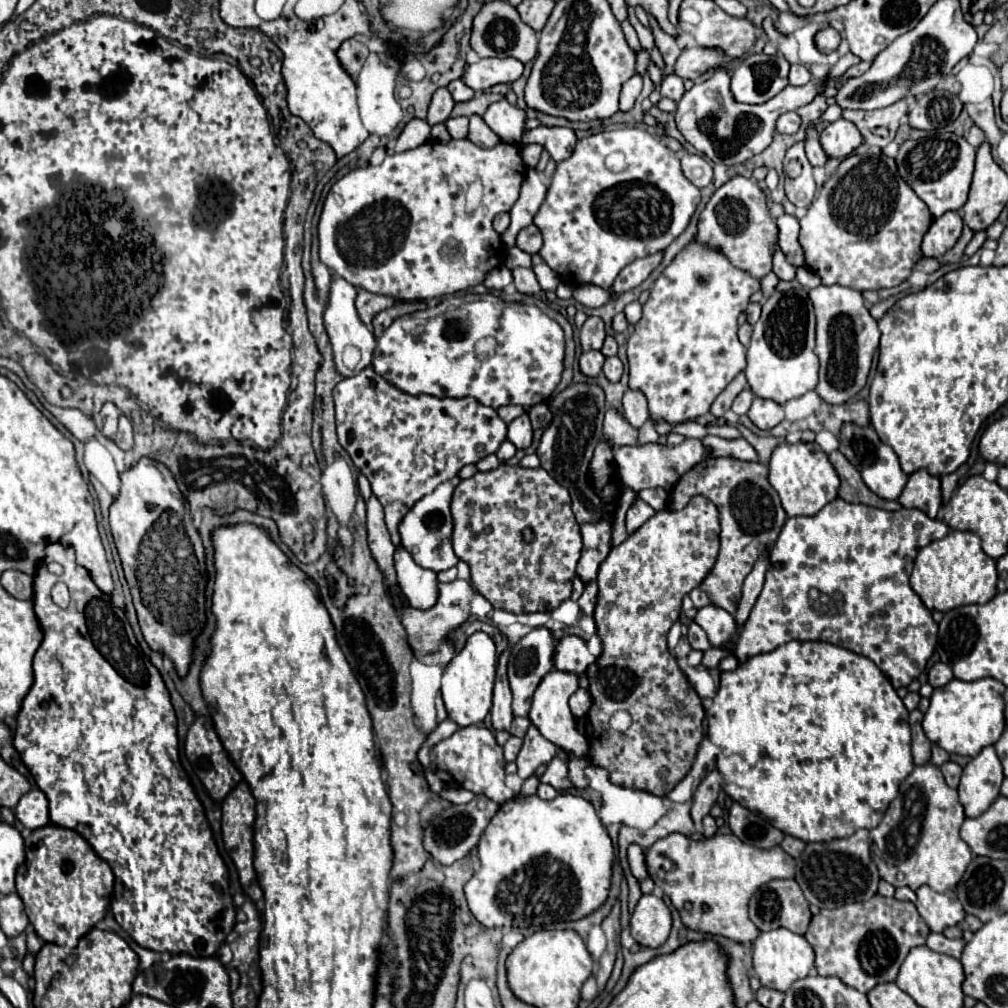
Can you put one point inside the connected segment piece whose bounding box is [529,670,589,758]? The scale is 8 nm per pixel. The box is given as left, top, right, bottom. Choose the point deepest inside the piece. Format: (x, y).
(550, 712)

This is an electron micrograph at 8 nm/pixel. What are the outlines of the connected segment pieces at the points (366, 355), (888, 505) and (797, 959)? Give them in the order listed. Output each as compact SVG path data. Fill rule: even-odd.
M335 276L335 280L331 282L331 298L329 298L329 306L325 310L325 330L331 338L331 344L333 344L333 356L335 356L335 366L337 366L337 372L343 374L343 376L355 376L359 374L363 368L367 368L371 364L371 356L373 356L373 348L375 348L375 338L373 338L373 332L361 322L361 318L357 316L357 310L355 310L355 298L357 298L357 288L351 286L347 280ZM345 346L357 346L361 350L361 362L357 364L355 370L349 370L341 356L343 356L343 350Z
M835 450L835 452L829 454L829 462L833 464L833 468L837 470L837 474L841 478L839 498L843 498L845 502L875 506L875 508L881 508L881 510L887 510L887 512L895 512L895 510L901 508L899 502L889 502L889 500L883 500L877 494L873 494L865 486L865 482L861 478L861 474L857 472L857 468L839 450Z
M787 928L761 932L759 938L753 942L753 970L765 988L773 988L779 992L789 990L795 980L811 974L813 960L815 954L813 948L807 944L807 940Z

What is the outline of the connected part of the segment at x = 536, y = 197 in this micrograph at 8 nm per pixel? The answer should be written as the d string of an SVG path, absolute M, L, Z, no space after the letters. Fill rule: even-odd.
M533 168L527 170L523 186L521 186L521 196L509 212L511 214L511 224L505 230L505 234L501 236L501 240L507 248L515 246L515 238L517 238L519 230L533 222L533 216L537 214L537 210L541 208L541 204L545 200L545 192L547 192L547 186L543 184L539 172L533 170Z

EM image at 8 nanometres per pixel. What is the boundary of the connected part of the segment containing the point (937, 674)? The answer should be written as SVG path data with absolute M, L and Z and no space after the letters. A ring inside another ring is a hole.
M937 662L933 664L933 668L929 670L929 684L933 688L939 688L939 686L945 686L947 682L953 680L953 672L951 672L951 666L943 664L943 662Z

